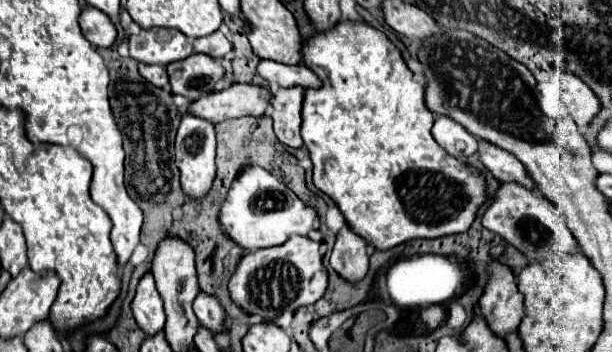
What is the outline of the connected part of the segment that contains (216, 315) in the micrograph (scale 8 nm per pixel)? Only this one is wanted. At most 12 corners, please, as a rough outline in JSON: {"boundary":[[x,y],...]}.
{"boundary":[[199,293],[193,309],[213,335],[227,331],[227,315],[215,297]]}

